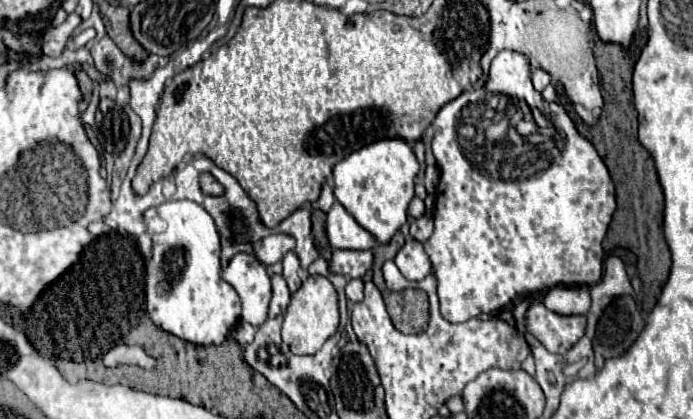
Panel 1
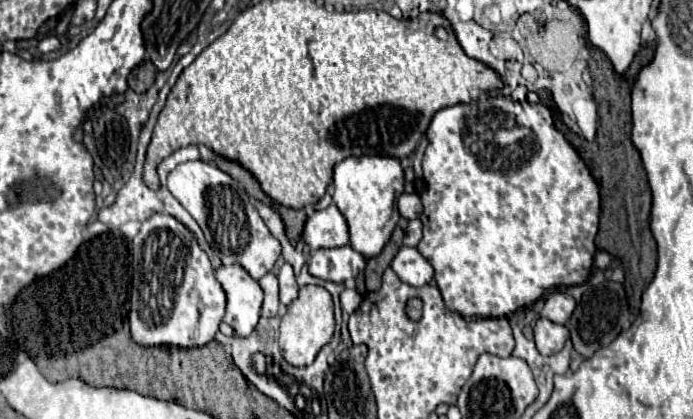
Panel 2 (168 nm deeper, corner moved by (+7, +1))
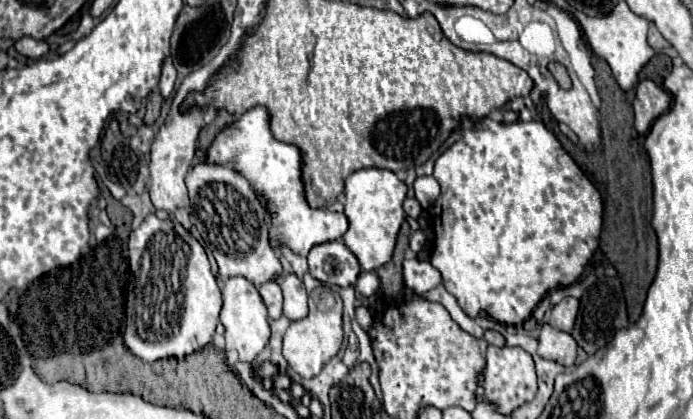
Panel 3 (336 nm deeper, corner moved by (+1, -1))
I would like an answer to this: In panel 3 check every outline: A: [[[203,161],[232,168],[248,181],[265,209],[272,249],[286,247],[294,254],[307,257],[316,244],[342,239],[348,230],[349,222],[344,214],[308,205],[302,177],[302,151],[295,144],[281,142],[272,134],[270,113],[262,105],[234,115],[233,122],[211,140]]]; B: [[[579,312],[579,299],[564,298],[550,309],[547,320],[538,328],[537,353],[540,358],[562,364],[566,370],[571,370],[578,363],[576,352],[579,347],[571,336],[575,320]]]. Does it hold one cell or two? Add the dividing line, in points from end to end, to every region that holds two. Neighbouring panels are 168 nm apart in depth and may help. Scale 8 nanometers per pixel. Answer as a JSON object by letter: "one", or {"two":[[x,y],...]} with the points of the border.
{"A":"one","B":{"two":[[545,321],[557,329],[570,333]]}}

